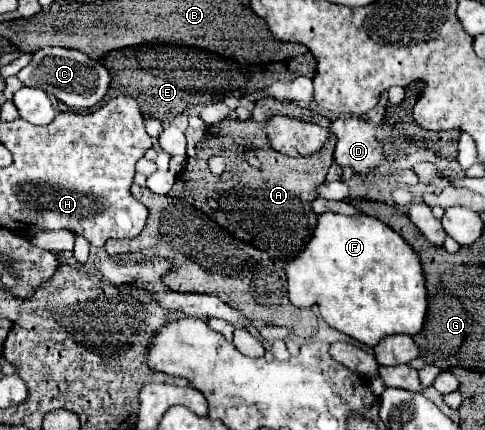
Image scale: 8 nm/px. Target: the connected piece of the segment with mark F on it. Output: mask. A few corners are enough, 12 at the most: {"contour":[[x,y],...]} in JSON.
{"contour":[[319,214],[291,304],[375,346],[423,328],[419,256],[365,214]]}

